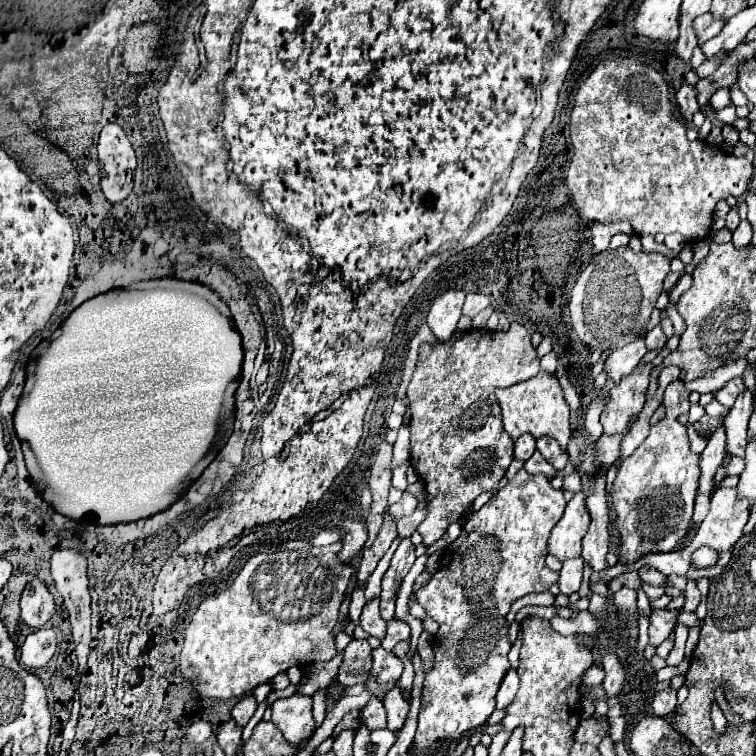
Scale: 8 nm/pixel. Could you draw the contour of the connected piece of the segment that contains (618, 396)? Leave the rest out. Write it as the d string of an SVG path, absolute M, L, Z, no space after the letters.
M653 364L637 366L633 374L621 378L621 382L609 390L609 402L601 414L601 424L605 434L619 434L627 430L629 420L643 410L643 404L647 400L645 390L649 388L651 370Z

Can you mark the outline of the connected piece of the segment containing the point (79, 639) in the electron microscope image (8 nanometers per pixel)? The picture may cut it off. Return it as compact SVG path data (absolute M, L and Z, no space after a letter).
M55 550L51 556L51 576L55 580L57 590L63 594L65 608L69 612L69 620L73 626L73 640L77 644L77 660L79 668L85 668L89 642L91 642L91 596L89 596L89 580L87 580L87 558L77 550Z

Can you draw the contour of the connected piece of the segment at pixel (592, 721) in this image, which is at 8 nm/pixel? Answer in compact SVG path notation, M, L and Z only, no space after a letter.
M591 716L591 718L583 718L581 722L579 722L579 728L577 728L577 734L575 734L575 738L579 740L579 742L589 742L589 744L593 744L593 746L599 746L599 742L605 738L605 736L609 736L609 722L605 720L603 724L601 724L601 718L597 718L597 716Z

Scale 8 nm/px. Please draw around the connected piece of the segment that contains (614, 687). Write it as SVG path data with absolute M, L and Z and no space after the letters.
M605 654L601 660L601 666L605 670L605 680L603 680L603 692L607 698L617 698L623 690L625 682L625 670L617 658L617 654Z

